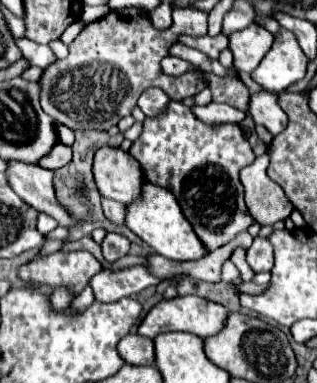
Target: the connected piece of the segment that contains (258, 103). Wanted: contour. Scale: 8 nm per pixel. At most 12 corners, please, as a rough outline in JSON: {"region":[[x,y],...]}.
{"region":[[250,94],[248,112],[270,134],[286,128],[278,96]]}

